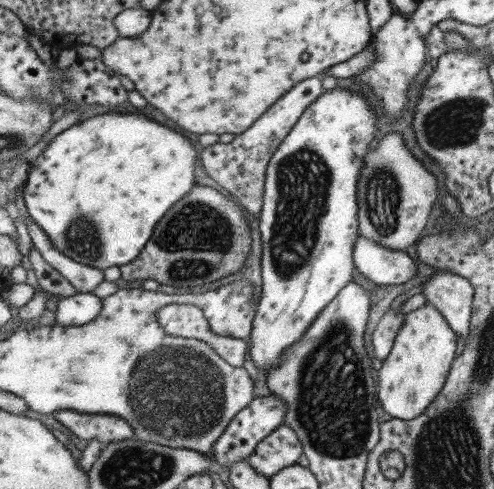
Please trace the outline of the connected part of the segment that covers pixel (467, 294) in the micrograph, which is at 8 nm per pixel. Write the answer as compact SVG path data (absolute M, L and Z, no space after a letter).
M437 269L422 285L426 303L437 309L457 334L459 346L464 347L472 310L471 283L462 276Z

